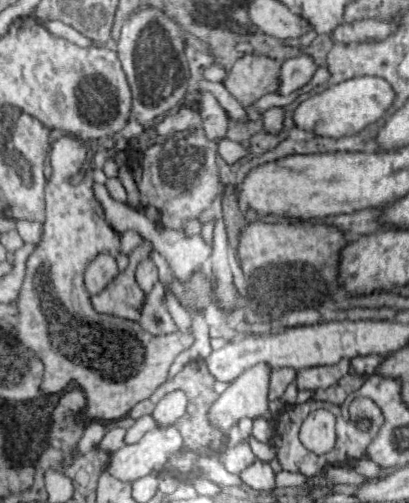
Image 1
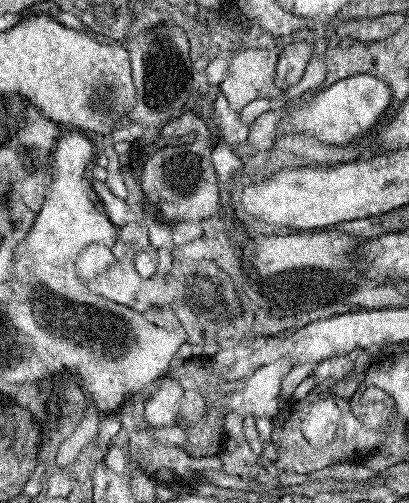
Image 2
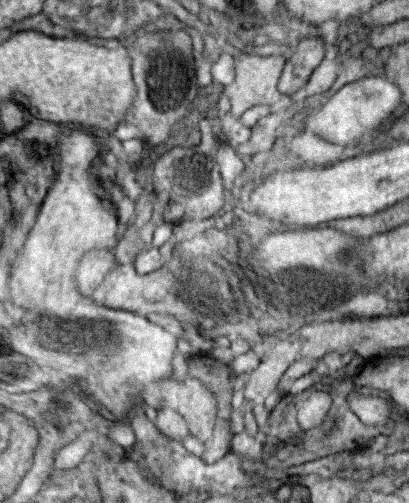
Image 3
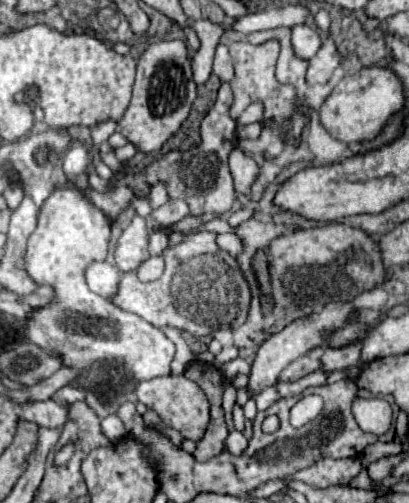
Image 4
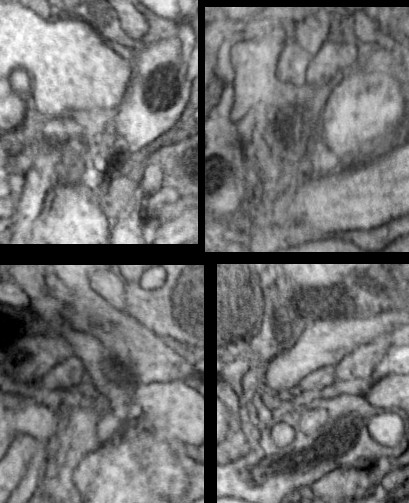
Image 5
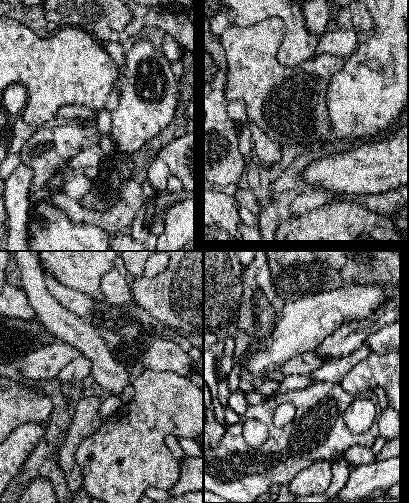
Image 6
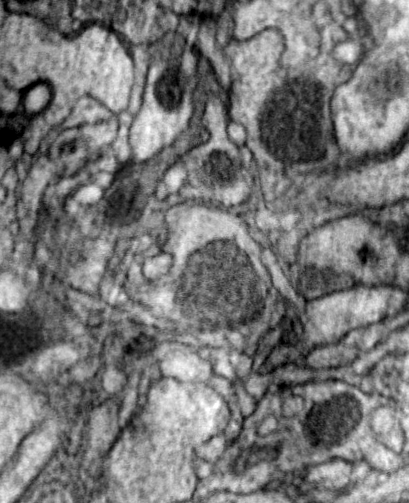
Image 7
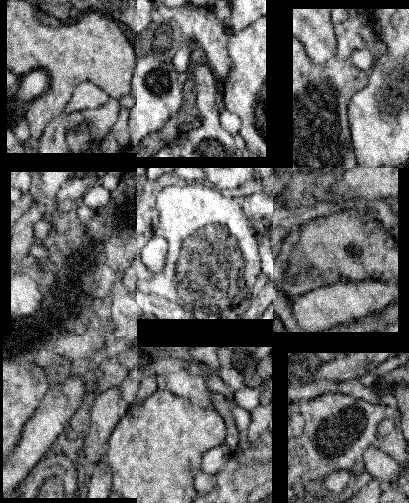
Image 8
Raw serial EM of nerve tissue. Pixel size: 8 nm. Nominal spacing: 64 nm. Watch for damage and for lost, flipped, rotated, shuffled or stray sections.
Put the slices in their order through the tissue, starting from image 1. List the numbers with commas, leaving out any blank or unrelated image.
1, 2, 3, 4, 5, 6, 7, 8

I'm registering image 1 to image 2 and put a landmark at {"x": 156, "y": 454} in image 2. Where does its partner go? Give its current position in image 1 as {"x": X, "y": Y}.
{"x": 163, "y": 453}

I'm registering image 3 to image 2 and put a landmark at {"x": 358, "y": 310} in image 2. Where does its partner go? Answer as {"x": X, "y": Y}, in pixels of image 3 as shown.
{"x": 350, "y": 318}

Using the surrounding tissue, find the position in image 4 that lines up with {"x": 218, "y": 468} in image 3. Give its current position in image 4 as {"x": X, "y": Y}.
{"x": 208, "y": 467}

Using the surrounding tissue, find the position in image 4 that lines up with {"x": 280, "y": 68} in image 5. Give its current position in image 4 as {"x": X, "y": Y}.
{"x": 279, "y": 70}

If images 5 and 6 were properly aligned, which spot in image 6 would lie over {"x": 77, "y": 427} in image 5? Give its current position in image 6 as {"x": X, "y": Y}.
{"x": 76, "y": 415}

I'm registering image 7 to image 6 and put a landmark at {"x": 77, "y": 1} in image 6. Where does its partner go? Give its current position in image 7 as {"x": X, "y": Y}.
{"x": 102, "y": 0}

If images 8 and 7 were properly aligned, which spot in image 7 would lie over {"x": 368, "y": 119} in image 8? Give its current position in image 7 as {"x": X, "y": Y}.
{"x": 352, "y": 111}

